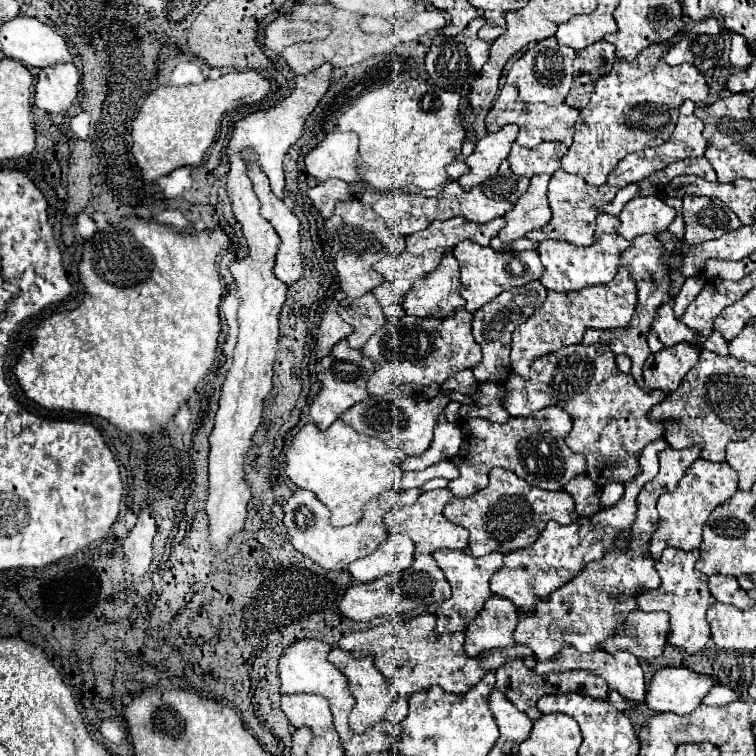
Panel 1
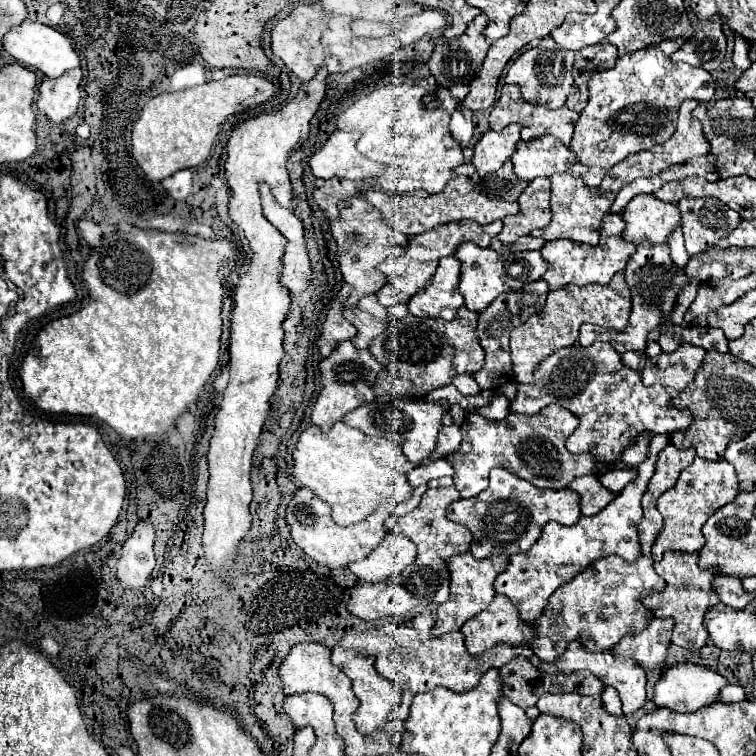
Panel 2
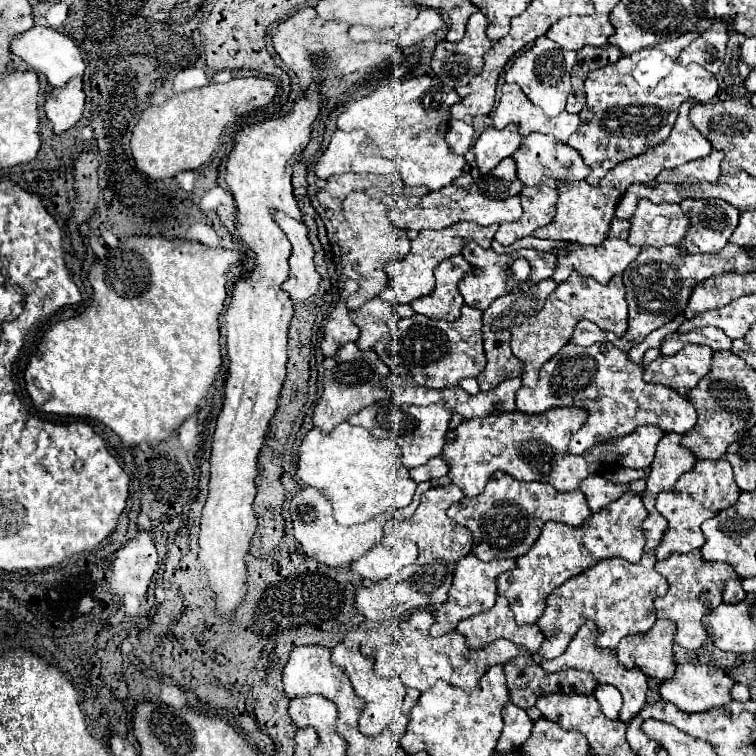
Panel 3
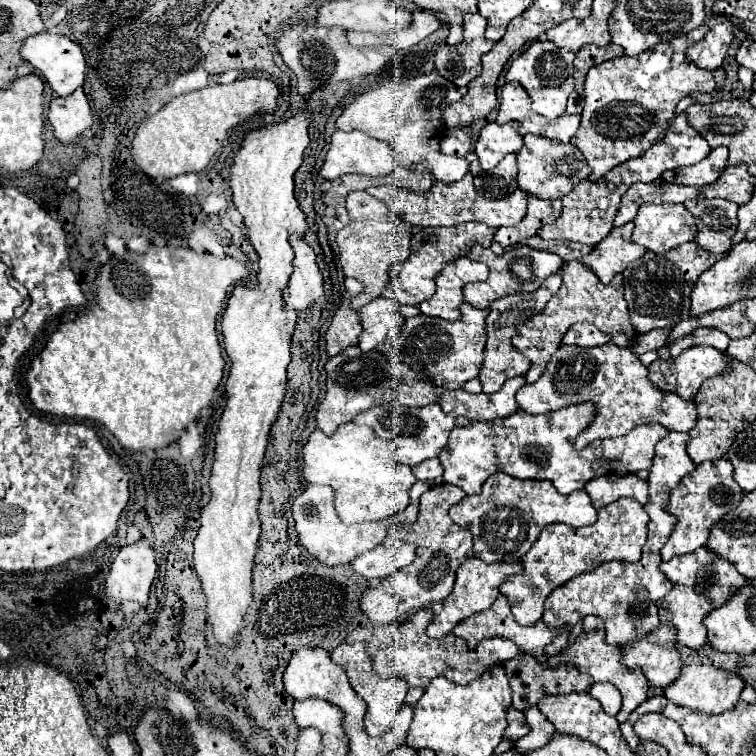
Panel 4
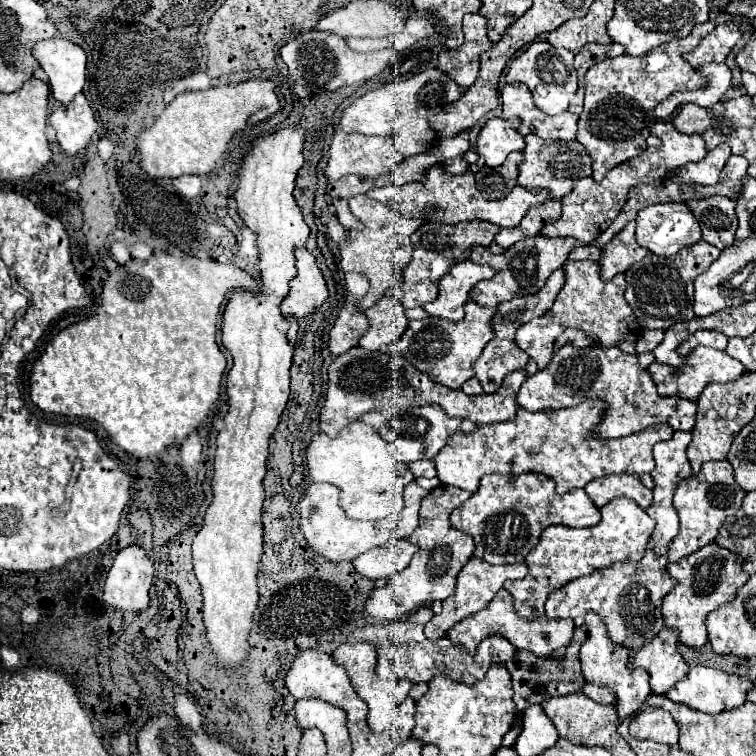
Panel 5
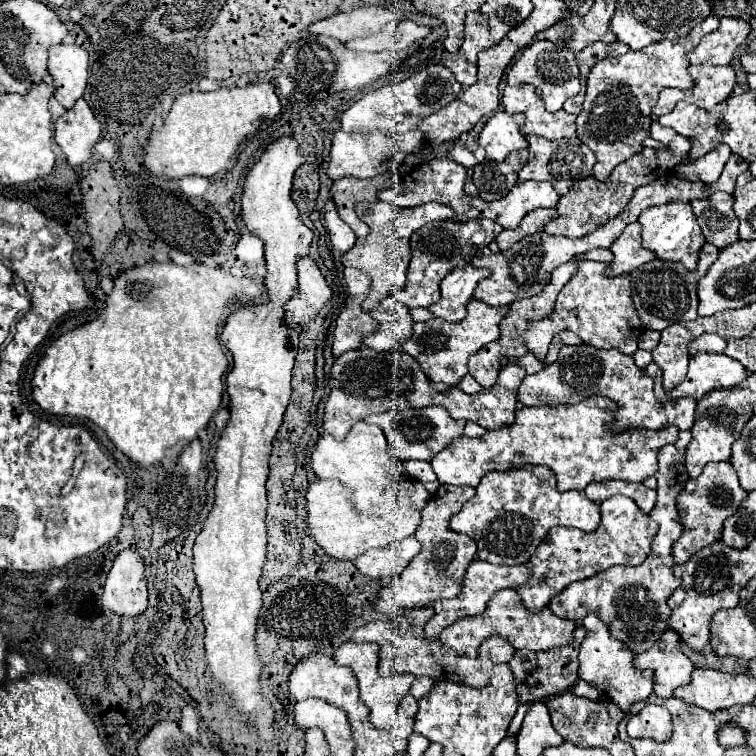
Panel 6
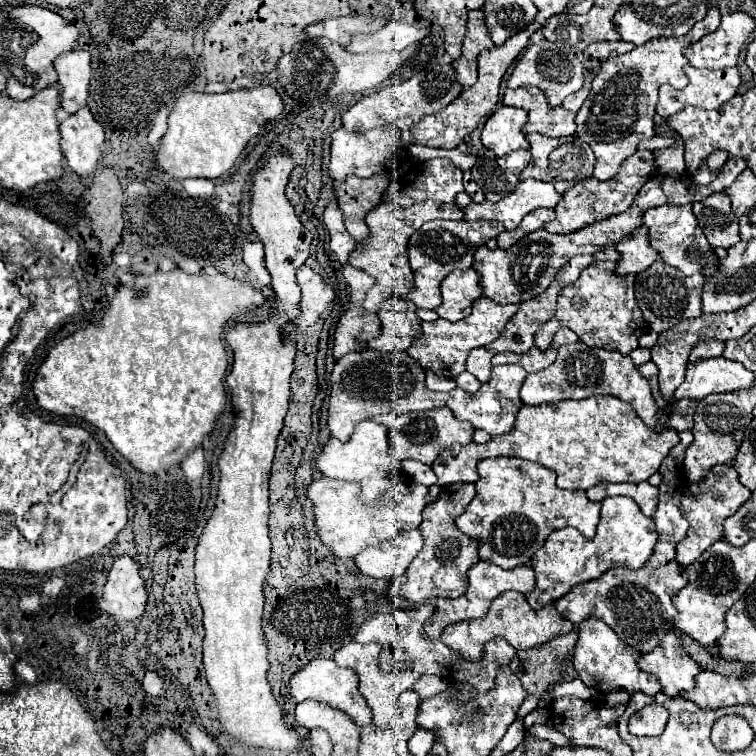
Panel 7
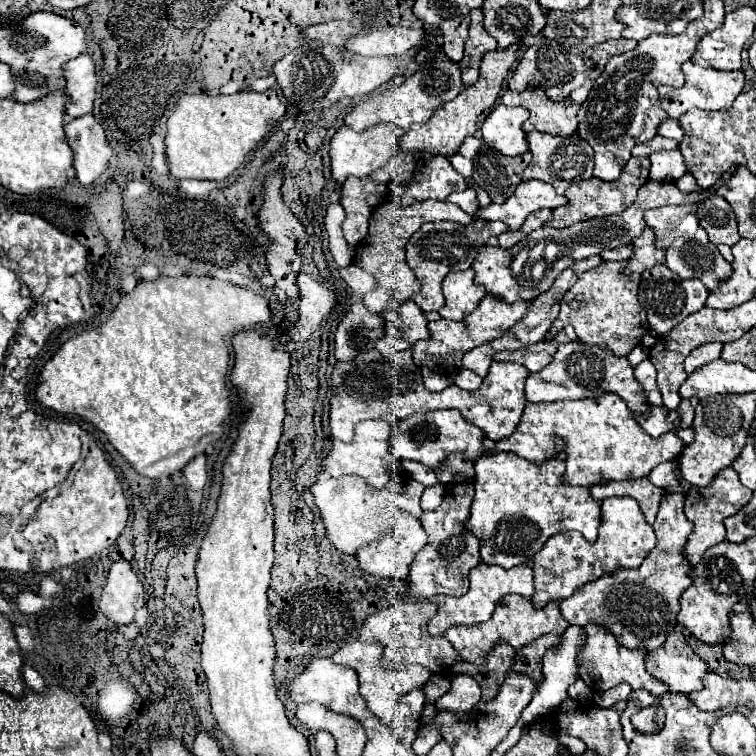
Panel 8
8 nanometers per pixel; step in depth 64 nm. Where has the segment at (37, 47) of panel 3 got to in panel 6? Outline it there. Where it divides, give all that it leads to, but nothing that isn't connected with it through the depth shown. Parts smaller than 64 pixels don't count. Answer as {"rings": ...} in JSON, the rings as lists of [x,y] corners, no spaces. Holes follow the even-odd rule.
{"rings":[[[60,44],[52,48],[48,58],[48,72],[54,78],[54,98],[70,110],[78,98],[84,96],[88,82],[88,52],[74,44]]]}

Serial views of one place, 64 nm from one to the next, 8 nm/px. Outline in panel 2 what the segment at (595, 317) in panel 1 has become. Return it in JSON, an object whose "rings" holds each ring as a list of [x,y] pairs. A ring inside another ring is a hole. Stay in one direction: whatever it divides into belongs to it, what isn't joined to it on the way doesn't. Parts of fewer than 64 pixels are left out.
{"rings":[[[624,272],[614,274],[614,278],[606,286],[568,284],[566,288],[550,290],[544,308],[538,314],[530,316],[522,326],[518,326],[510,332],[514,378],[520,384],[532,384],[534,382],[534,370],[540,366],[540,362],[564,346],[576,344],[578,328],[584,322],[598,324],[606,330],[618,330],[620,332],[628,326],[628,316],[630,316],[630,290],[624,282]]]}

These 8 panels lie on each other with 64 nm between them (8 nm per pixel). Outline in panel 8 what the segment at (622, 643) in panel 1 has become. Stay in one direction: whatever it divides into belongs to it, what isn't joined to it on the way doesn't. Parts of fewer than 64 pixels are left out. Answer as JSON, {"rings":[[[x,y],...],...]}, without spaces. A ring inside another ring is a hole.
{"rings":[[[672,632],[658,650],[648,654],[646,670],[656,680],[668,684],[670,692],[682,694],[702,690],[702,678],[710,672],[708,664],[690,648],[680,632]]]}

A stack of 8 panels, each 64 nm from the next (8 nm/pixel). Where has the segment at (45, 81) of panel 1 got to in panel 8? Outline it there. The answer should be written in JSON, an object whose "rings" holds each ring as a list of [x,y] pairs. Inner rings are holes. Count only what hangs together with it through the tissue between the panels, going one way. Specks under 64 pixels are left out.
{"rings":[[[86,114],[70,120],[64,130],[68,144],[74,150],[78,182],[86,188],[92,188],[108,174],[110,160],[114,156],[114,150],[106,142],[104,128],[92,114]]]}

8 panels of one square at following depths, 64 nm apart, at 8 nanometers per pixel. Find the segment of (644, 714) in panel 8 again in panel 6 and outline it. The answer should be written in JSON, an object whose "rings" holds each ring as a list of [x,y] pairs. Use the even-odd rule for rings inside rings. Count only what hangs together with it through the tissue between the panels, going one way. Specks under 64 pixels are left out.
{"rings":[[[646,704],[638,714],[628,720],[628,736],[646,736],[656,740],[666,740],[672,732],[670,714],[666,708],[656,704]]]}

